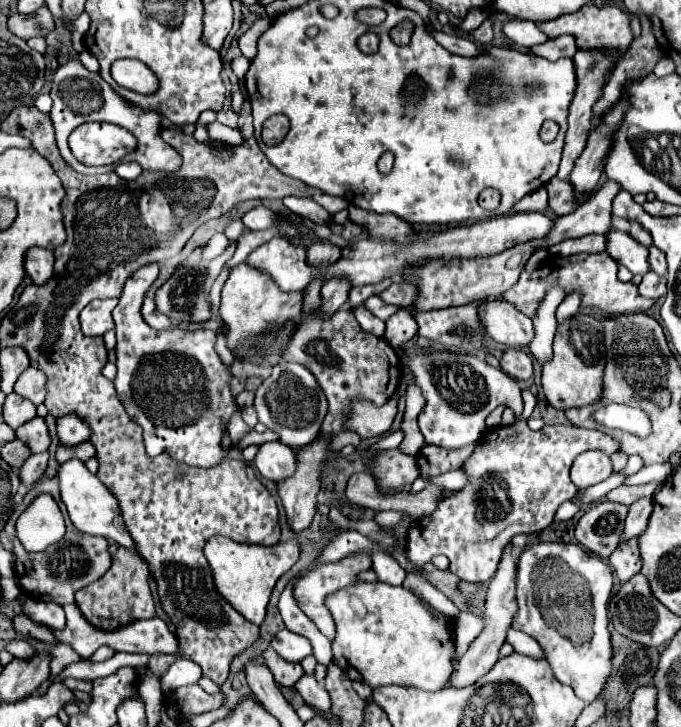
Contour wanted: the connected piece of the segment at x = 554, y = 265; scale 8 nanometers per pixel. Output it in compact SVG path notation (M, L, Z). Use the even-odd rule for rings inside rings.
M573 254L573 256L549 256L547 262L539 270L527 272L523 270L519 282L503 292L499 300L511 302L519 312L523 312L529 318L535 318L535 310L539 308L539 302L543 302L543 294L553 288L561 286L565 294L579 292L581 294L581 308L601 308L609 316L619 316L619 314L631 314L631 312L645 312L653 306L651 300L639 296L637 286L633 282L621 282L617 278L617 262L607 254Z

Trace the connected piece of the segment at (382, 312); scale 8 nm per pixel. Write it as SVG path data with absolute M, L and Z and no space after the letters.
M369 296L367 302L363 302L363 306L365 306L369 312L373 312L377 318L381 318L381 320L387 320L387 318L397 310L397 306L385 304L379 296Z

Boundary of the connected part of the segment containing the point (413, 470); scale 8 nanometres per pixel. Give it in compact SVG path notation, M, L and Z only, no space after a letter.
M387 450L379 454L371 464L371 470L377 482L385 488L409 486L419 476L415 456L407 456L399 450Z

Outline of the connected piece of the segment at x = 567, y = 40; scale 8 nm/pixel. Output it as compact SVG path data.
M559 36L555 40L547 40L543 44L537 44L531 48L533 54L543 56L547 60L559 60L563 56L575 56L575 52L579 50L579 46L575 46L575 38L571 36Z

